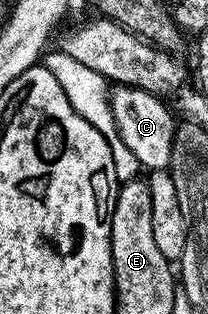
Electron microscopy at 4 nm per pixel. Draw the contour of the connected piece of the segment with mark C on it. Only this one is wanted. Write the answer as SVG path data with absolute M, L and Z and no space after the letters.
M116 85L110 91L110 104L113 111L114 125L117 136L125 143L126 149L137 158L139 166L149 171L168 171L172 161L172 142L176 140L177 124L174 120L173 112L164 104L165 100L158 95L152 95L148 91L143 91L140 87L126 87Z

